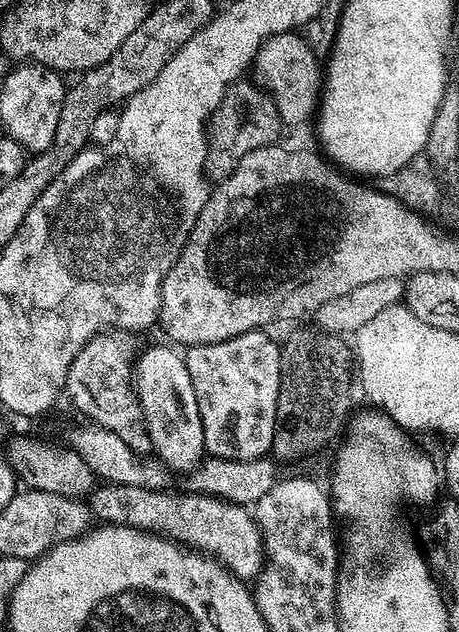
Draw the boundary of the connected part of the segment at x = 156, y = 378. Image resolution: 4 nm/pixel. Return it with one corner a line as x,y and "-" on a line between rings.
169,344
166,345
154,345
147,353
145,350
137,358
136,388
138,390
138,401
142,405
142,415
148,430
149,444
152,446
152,449
154,445
155,451
159,453
157,456
163,462
166,460
174,469
188,469
190,471
203,460
206,453
202,420
198,410
196,391
192,387
190,368
187,367
183,354
177,348
171,347

